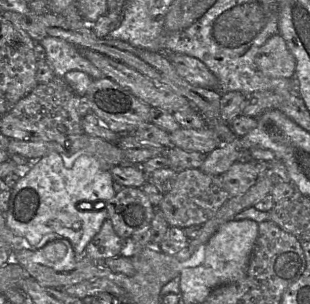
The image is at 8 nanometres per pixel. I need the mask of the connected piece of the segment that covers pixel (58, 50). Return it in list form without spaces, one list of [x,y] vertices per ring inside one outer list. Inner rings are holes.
[[[48,36],[36,43],[44,47],[46,52],[45,60],[56,76],[64,77],[68,71],[82,71],[94,80],[105,77],[104,74],[84,56],[82,50],[71,42],[58,37]]]

